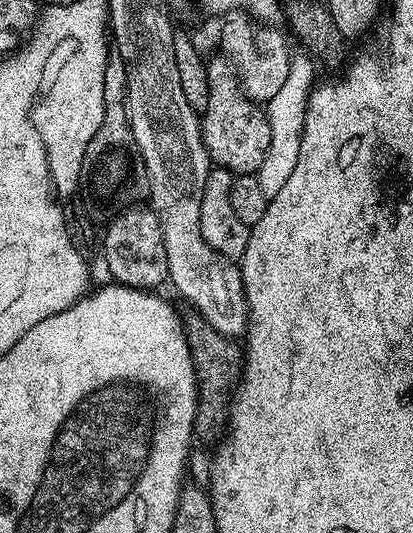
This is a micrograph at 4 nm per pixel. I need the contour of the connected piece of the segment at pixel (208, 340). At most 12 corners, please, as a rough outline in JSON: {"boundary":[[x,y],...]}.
{"boundary":[[183,314],[196,365],[196,415],[223,426],[242,349]]}

